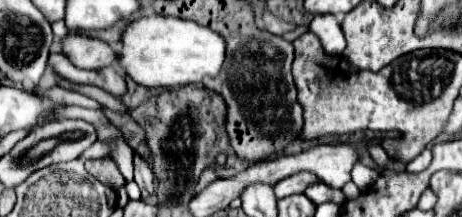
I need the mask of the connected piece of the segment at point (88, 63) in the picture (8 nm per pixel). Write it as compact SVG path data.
M68 34L62 42L62 52L78 66L86 70L98 70L112 66L118 60L118 52L98 38L86 38Z

